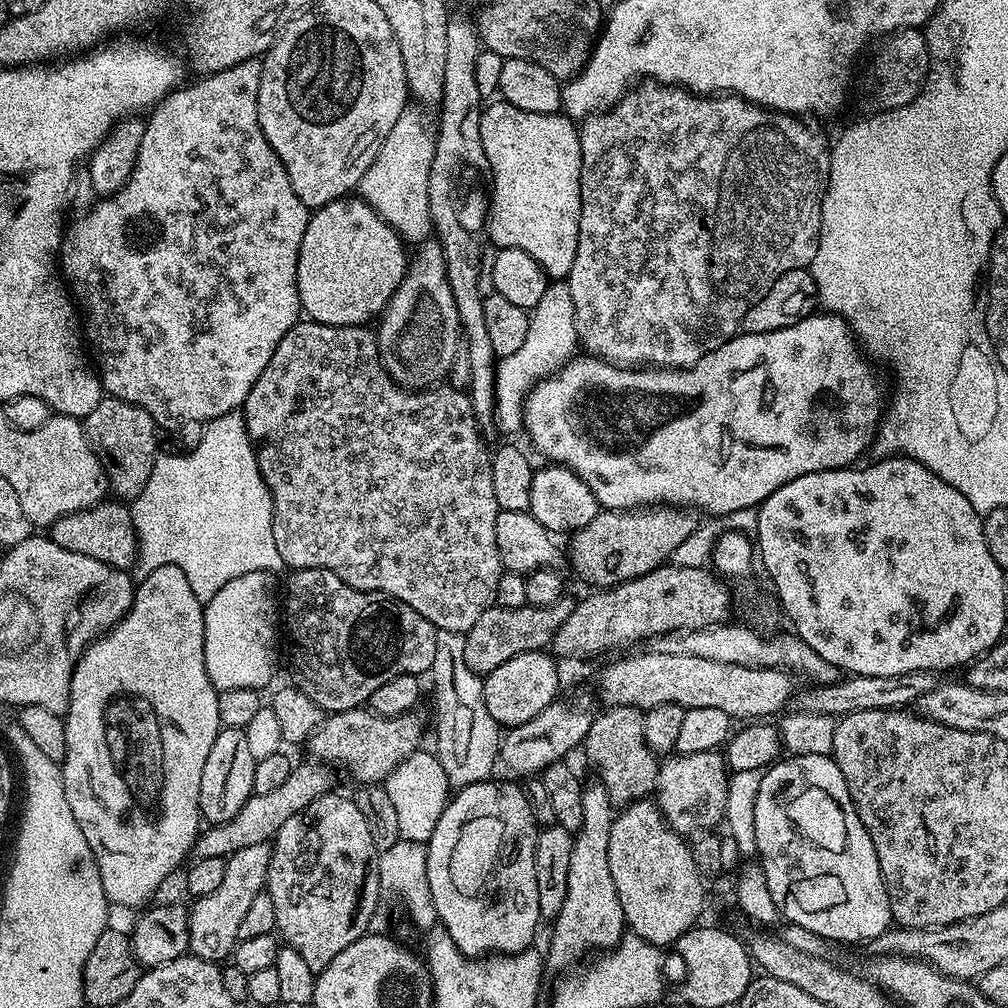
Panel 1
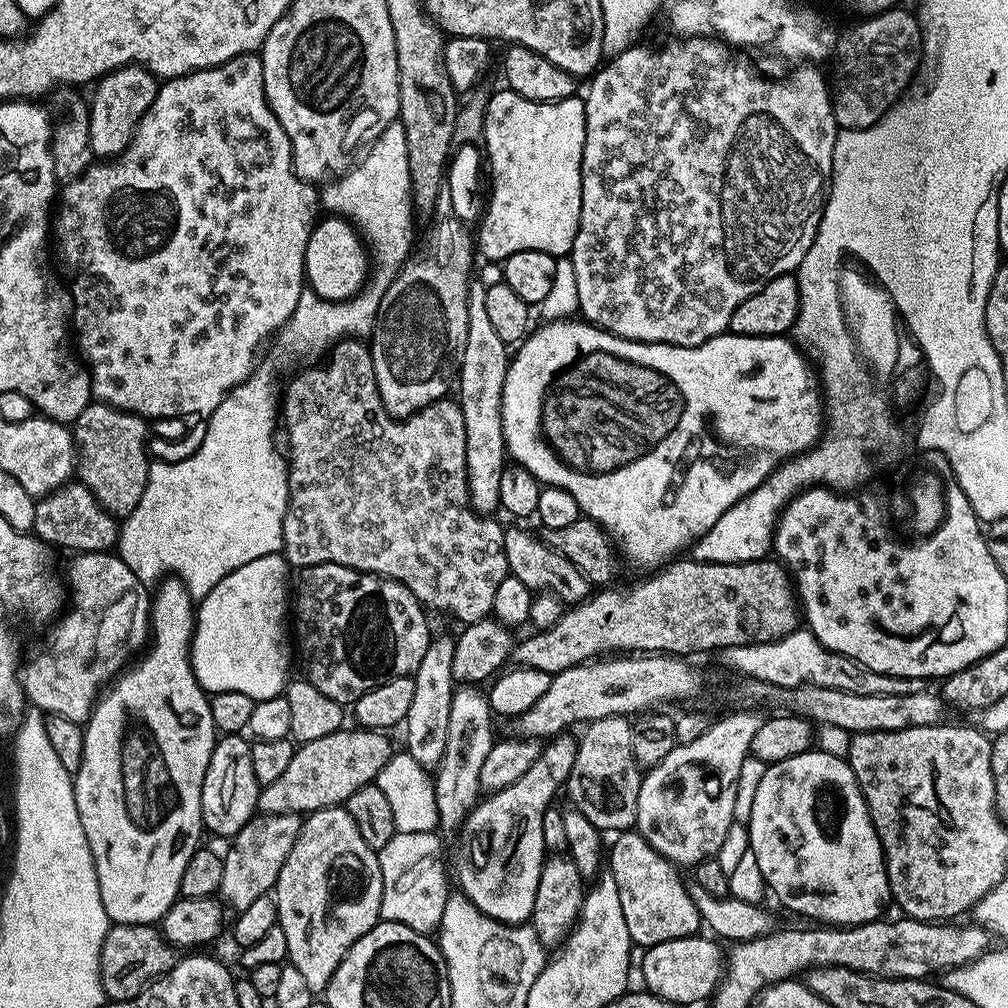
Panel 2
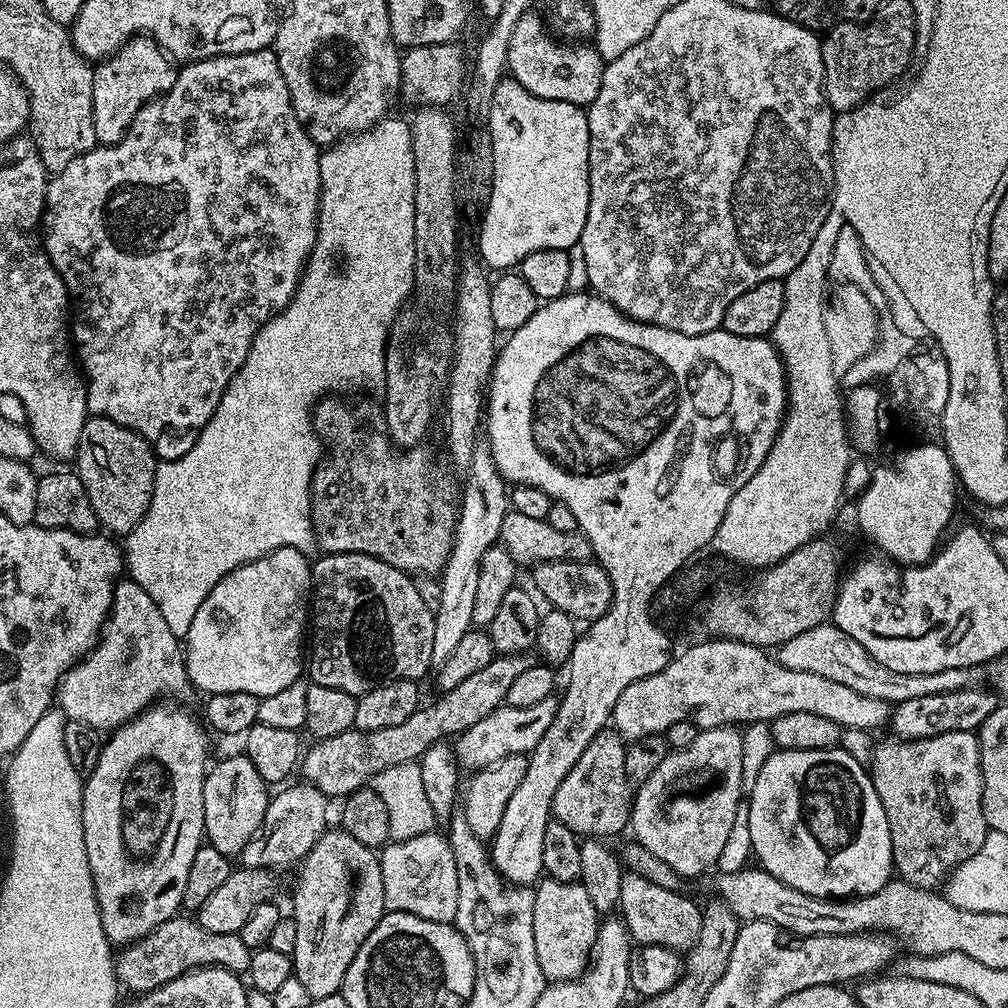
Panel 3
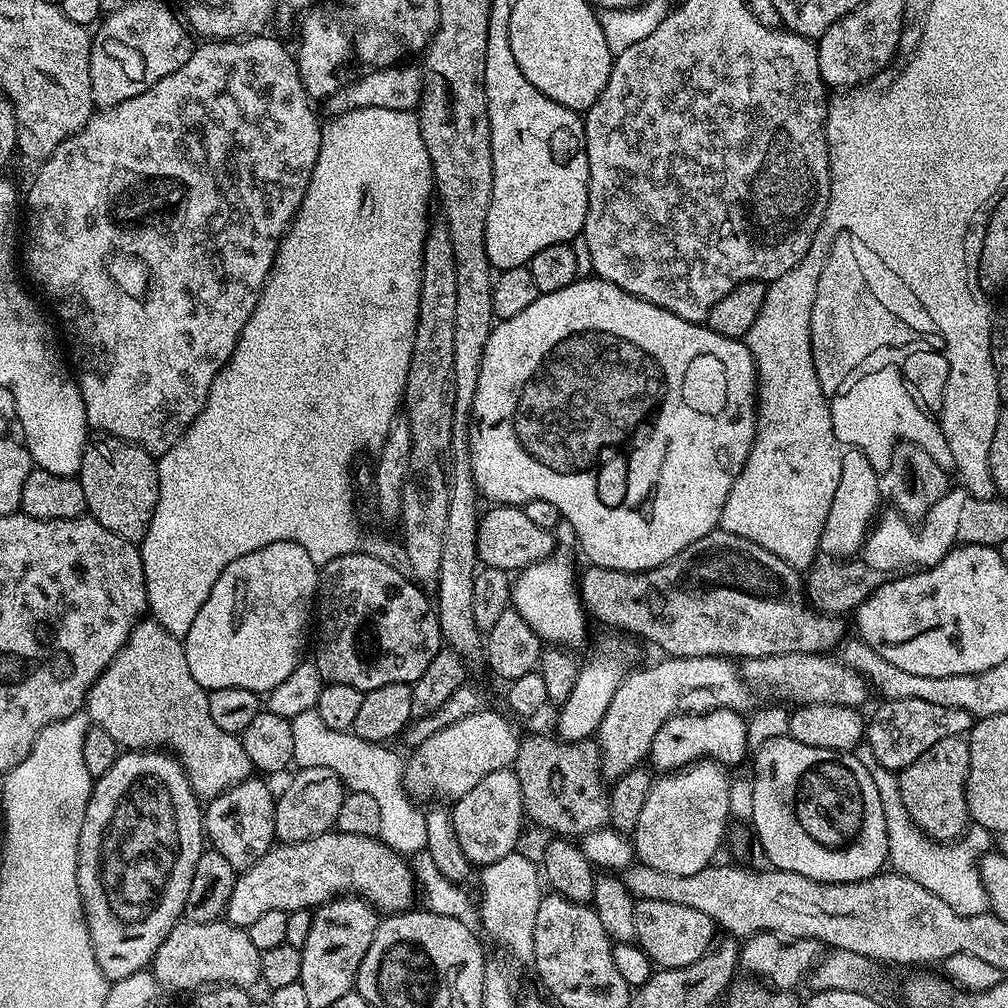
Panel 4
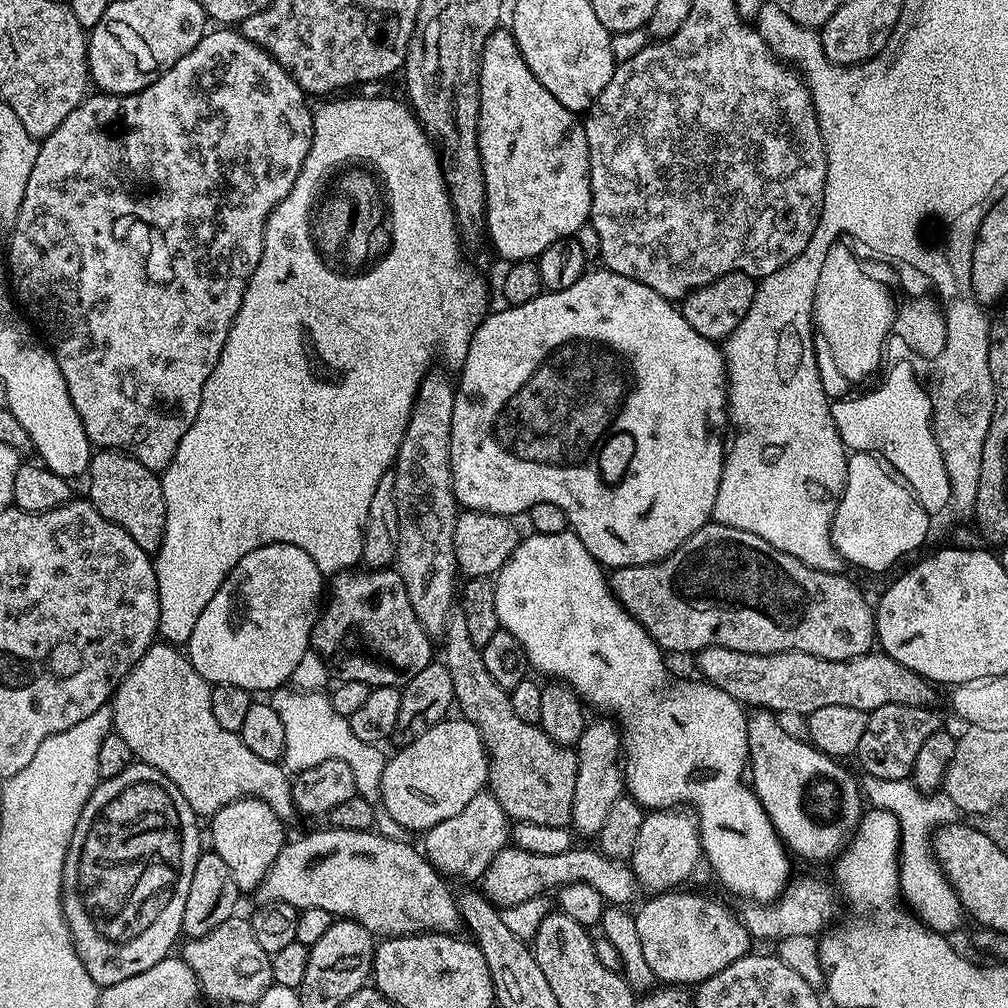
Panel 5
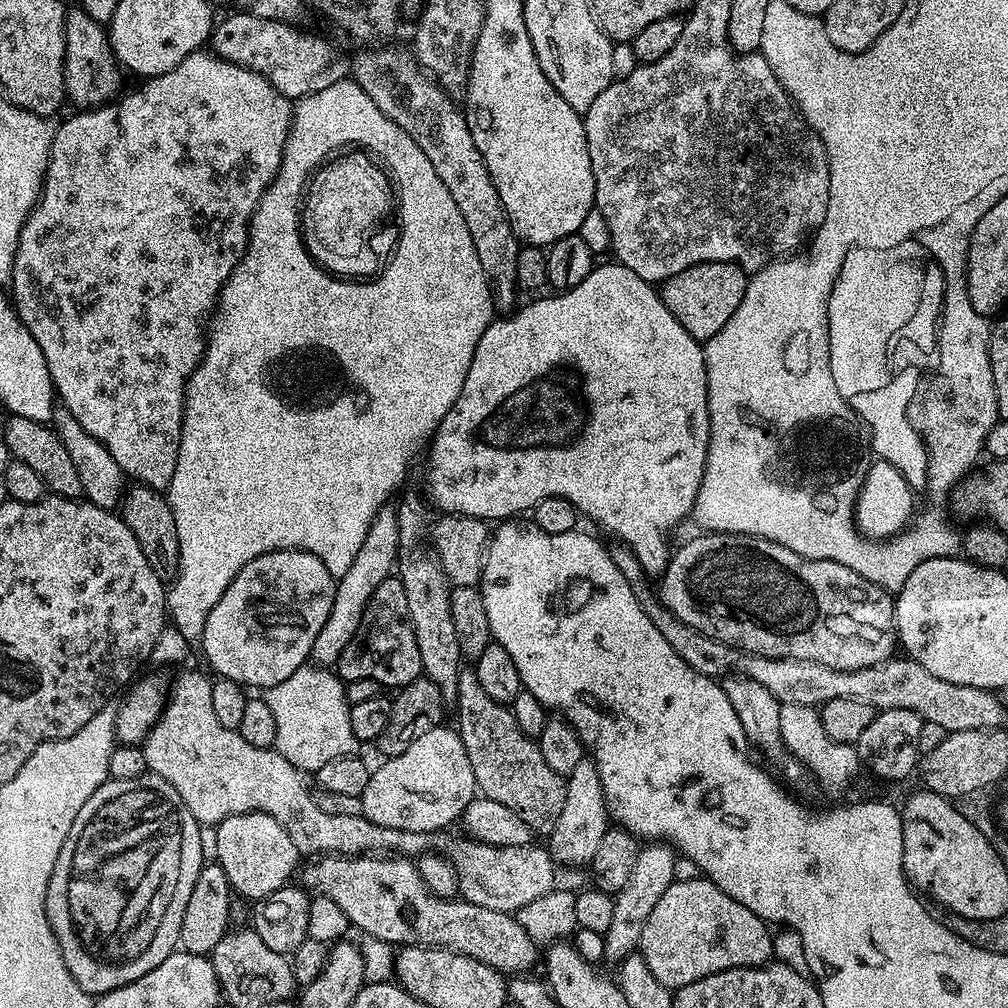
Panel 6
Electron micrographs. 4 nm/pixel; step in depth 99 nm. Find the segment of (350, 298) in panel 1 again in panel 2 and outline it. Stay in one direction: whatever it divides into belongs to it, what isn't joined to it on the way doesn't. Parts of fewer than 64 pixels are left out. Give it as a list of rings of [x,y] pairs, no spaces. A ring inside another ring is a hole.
[[[342,216],[321,219],[306,244],[306,284],[321,300],[348,300],[360,293],[370,275],[370,253],[356,227]]]

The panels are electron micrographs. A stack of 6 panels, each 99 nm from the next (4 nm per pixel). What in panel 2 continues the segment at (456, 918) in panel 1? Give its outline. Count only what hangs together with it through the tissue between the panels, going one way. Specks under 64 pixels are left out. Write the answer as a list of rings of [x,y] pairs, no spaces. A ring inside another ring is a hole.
[[[572,734],[553,736],[541,749],[538,762],[510,786],[500,788],[497,792],[485,795],[466,817],[455,837],[456,845],[450,848],[450,876],[455,887],[463,892],[482,912],[498,922],[523,925],[531,921],[534,910],[534,894],[538,894],[538,878],[546,859],[543,844],[542,820],[546,810],[554,804],[555,796],[561,794],[567,785],[568,775],[574,766],[577,737]]]

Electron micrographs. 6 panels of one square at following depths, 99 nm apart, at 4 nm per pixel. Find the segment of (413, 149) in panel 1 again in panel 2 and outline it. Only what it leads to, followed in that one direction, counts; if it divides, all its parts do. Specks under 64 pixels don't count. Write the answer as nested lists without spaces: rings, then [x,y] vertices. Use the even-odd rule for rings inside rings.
[[[398,122],[386,126],[386,130],[367,151],[363,153],[364,161],[360,165],[357,163],[349,167],[343,176],[323,185],[322,204],[329,208],[327,211],[331,215],[342,216],[356,227],[370,253],[370,275],[360,293],[348,300],[321,300],[311,290],[303,292],[298,298],[298,306],[294,306],[294,314],[290,314],[274,340],[284,360],[316,362],[332,345],[345,338],[371,337],[382,298],[390,282],[394,282],[396,273],[404,267],[414,251],[414,205],[410,186],[410,158],[406,154],[406,130]]]

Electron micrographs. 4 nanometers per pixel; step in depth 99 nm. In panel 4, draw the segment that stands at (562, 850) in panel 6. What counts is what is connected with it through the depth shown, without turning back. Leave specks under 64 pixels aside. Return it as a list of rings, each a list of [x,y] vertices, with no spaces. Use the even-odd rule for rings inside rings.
[[[669,656],[660,658],[657,664],[652,664],[649,668],[640,668],[637,672],[636,669],[629,671],[618,686],[618,690],[614,690],[614,698],[610,698],[610,706],[606,706],[606,714],[598,729],[600,770],[603,779],[611,782],[622,778],[622,774],[647,761],[652,751],[654,734],[658,734],[658,730],[668,723],[671,716],[712,712],[715,708],[729,708],[741,714],[747,713],[753,707],[754,692],[744,680],[741,669],[737,665],[735,668],[732,664],[735,663],[727,656]]]

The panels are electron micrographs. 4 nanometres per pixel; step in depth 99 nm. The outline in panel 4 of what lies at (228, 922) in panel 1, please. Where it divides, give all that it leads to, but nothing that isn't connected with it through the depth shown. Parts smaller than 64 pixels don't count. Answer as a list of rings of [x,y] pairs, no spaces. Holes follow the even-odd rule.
[[[326,766],[301,768],[295,774],[297,776],[285,786],[284,793],[279,793],[276,802],[275,839],[281,844],[297,844],[323,832],[333,831],[338,810],[346,795],[340,775]]]

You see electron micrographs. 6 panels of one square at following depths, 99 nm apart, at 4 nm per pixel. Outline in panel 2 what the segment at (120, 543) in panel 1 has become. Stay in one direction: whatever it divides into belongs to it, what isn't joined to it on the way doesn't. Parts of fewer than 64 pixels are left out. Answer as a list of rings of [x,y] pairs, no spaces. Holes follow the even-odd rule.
[[[69,482],[54,489],[49,496],[36,500],[32,532],[45,544],[55,549],[69,548],[69,553],[112,552],[117,547],[120,524],[94,498],[83,482]]]

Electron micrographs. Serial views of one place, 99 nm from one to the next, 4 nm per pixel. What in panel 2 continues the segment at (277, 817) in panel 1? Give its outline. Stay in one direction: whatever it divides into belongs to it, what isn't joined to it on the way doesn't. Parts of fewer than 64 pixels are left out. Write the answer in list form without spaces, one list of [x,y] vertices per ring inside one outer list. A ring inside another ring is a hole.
[[[341,730],[326,734],[315,742],[306,742],[297,747],[284,773],[275,782],[263,785],[256,803],[263,815],[294,812],[307,814],[320,808],[335,808],[347,805],[350,794],[362,786],[373,783],[376,776],[394,755],[391,735],[380,730]]]

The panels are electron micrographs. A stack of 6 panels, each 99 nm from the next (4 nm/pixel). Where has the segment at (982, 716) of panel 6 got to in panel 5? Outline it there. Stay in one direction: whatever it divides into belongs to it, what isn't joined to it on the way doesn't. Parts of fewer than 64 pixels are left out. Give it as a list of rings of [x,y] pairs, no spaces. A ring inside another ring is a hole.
[[[714,646],[695,653],[694,660],[701,672],[699,675],[707,683],[718,690],[726,690],[726,694],[740,704],[753,704],[753,709],[773,714],[793,712],[807,716],[822,706],[854,706],[854,710],[866,713],[887,704],[922,707],[931,705],[937,692],[924,677],[894,662],[894,658],[882,650],[873,650],[849,660],[831,660],[801,652],[750,654],[726,646]]]

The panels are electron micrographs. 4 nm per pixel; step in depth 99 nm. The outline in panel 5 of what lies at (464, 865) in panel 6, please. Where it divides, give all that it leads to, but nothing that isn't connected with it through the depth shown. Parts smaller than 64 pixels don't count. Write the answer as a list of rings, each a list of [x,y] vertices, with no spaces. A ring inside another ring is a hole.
[[[509,846],[490,862],[482,877],[482,891],[493,904],[507,906],[526,902],[535,896],[543,896],[550,889],[559,890],[565,884],[584,881],[592,886],[602,896],[605,902],[612,906],[628,906],[638,893],[638,881],[632,872],[631,863],[623,860],[612,860],[603,852],[592,848],[574,846],[562,854],[547,856],[546,854],[530,854],[526,850]]]

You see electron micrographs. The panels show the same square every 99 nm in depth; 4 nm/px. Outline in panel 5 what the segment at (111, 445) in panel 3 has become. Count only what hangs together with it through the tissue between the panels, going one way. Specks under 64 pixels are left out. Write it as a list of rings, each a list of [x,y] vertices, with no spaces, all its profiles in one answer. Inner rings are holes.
[[[119,450],[93,451],[86,476],[89,479],[86,499],[96,507],[98,514],[122,526],[144,552],[157,552],[166,530],[166,498],[161,477]]]

